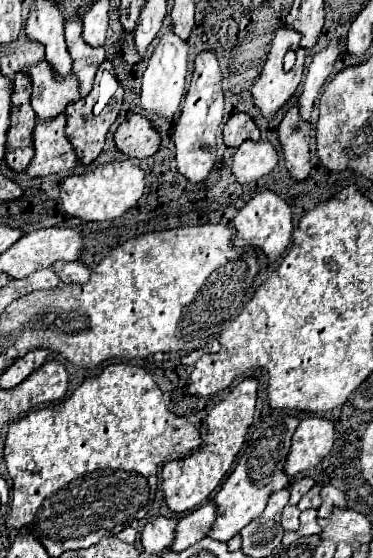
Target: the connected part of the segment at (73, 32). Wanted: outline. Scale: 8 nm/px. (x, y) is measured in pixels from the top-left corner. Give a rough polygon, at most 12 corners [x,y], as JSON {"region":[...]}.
{"region":[[81,18],[65,20],[65,40],[81,96],[93,86],[105,60],[103,46],[91,48]]}

